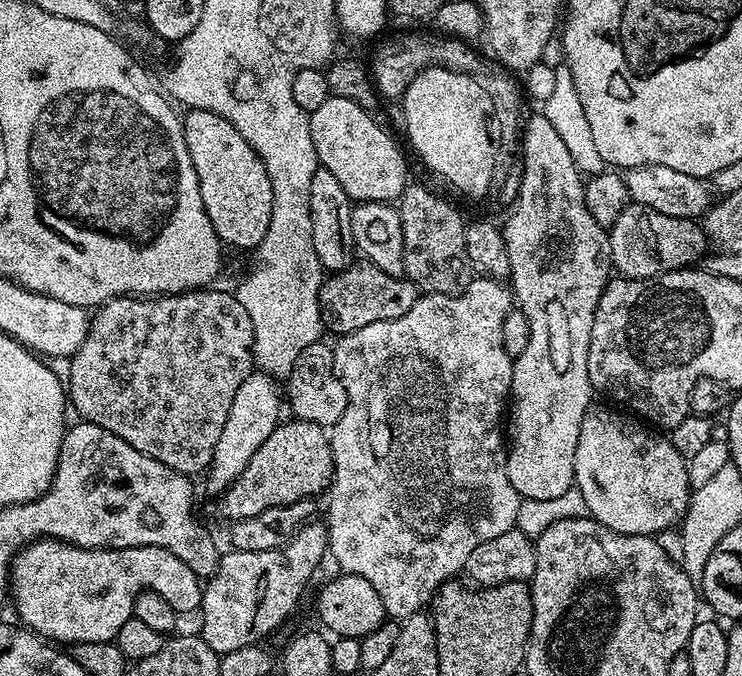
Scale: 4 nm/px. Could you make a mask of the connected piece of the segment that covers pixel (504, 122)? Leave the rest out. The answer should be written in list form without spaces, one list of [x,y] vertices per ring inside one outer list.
[[[404,32],[401,36],[392,36],[389,40],[379,41],[381,44],[377,46],[376,53],[372,56],[370,71],[372,82],[381,97],[385,101],[403,101],[405,90],[418,74],[422,74],[427,68],[449,68],[454,72],[464,72],[467,76],[473,76],[490,94],[495,123],[499,127],[500,124],[504,128],[514,127],[516,119],[520,116],[520,92],[522,96],[521,85],[520,88],[516,85],[517,77],[508,70],[495,72],[492,69],[493,61],[487,55],[479,56],[469,41],[429,32]]]

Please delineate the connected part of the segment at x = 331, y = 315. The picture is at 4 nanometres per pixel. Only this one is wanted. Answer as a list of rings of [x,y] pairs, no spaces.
[[[361,259],[346,270],[329,275],[320,285],[320,313],[329,333],[343,334],[362,330],[370,322],[386,322],[390,318],[402,318],[418,299],[418,289],[404,276],[391,276],[386,270],[378,270],[371,262]]]

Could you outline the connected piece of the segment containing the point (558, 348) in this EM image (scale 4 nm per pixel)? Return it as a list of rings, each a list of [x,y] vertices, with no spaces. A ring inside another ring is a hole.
[[[536,114],[528,120],[528,129],[522,135],[522,151],[524,153],[524,173],[520,194],[516,198],[512,217],[508,225],[503,225],[502,231],[506,250],[510,254],[510,287],[514,293],[515,303],[519,311],[526,314],[526,322],[530,322],[530,342],[526,342],[526,350],[515,357],[512,366],[512,390],[510,393],[510,415],[506,420],[506,474],[510,478],[510,486],[518,490],[521,498],[526,500],[541,500],[542,498],[558,498],[558,494],[566,494],[574,486],[574,454],[578,450],[578,430],[582,430],[582,418],[593,403],[594,389],[588,377],[588,351],[590,350],[590,334],[594,326],[594,314],[598,302],[604,293],[604,287],[610,279],[610,257],[608,255],[608,234],[605,225],[598,224],[590,214],[584,202],[584,185],[582,173],[574,166],[574,158],[566,151],[562,137],[550,126],[550,122],[542,114]]]

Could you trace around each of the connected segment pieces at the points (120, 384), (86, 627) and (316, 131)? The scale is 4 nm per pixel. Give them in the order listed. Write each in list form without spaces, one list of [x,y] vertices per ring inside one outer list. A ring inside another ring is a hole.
[[[209,286],[194,292],[176,292],[173,296],[115,296],[95,309],[82,346],[70,357],[70,382],[66,386],[66,396],[78,410],[81,421],[102,426],[102,430],[110,430],[110,434],[134,446],[134,450],[192,478],[195,472],[203,473],[214,458],[214,446],[218,446],[218,438],[226,426],[230,402],[234,402],[238,386],[242,386],[242,382],[246,382],[246,378],[254,371],[253,346],[254,326],[250,322],[250,314],[246,314],[246,306],[242,306],[242,302],[238,302],[231,291],[219,292],[216,286]]]
[[[41,538],[25,543],[24,547],[12,558],[12,567],[10,569],[10,600],[11,603],[16,603],[16,612],[20,615],[18,617],[19,623],[23,627],[35,632],[37,636],[49,642],[55,642],[60,646],[71,646],[73,644],[81,644],[82,642],[115,641],[118,630],[122,630],[122,626],[126,621],[133,619],[132,607],[138,598],[138,594],[147,591],[156,592],[158,595],[164,596],[166,602],[170,602],[170,606],[177,614],[184,614],[184,612],[195,613],[199,609],[200,599],[204,597],[201,577],[196,576],[194,570],[190,570],[190,566],[186,566],[186,562],[182,562],[182,558],[178,558],[178,554],[170,554],[170,550],[159,548],[158,546],[138,546],[137,548],[80,548],[76,544],[69,544],[66,540]]]
[[[329,95],[318,110],[310,113],[310,138],[314,138],[314,150],[316,159],[334,178],[338,178],[338,183],[342,185],[342,190],[353,202],[365,200],[366,202],[389,202],[399,201],[405,188],[410,183],[408,177],[408,164],[404,161],[404,156],[400,153],[400,148],[396,145],[396,140],[376,121],[377,117],[373,113],[362,110],[358,102],[350,102],[350,98],[338,98]]]

